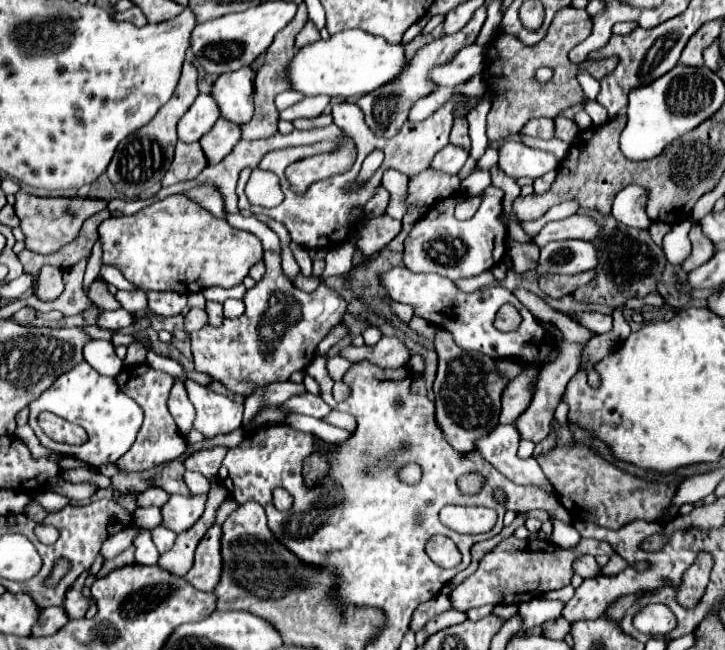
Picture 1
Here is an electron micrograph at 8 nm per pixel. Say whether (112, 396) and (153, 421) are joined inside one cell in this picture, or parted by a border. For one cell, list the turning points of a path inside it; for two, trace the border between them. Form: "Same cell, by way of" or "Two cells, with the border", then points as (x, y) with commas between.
Two cells, with the border (115, 377), (117, 385), (120, 385), (120, 388), (130, 398), (136, 399), (136, 402), (138, 402), (143, 410), (143, 424), (134, 442)

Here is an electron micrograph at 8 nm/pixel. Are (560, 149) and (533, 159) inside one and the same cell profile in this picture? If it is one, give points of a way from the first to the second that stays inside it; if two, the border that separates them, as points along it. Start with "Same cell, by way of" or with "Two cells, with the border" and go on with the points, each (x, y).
Two cells, with the border (516, 137), (526, 146), (529, 146), (529, 148), (553, 154), (559, 164)

